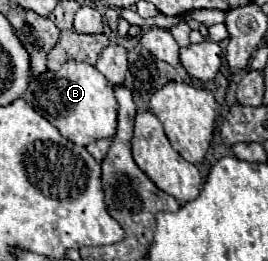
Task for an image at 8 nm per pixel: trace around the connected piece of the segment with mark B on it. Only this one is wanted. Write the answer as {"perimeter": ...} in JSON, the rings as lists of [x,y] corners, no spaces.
{"perimeter":[[[68,61],[60,71],[46,71],[34,77],[26,89],[24,101],[76,145],[88,145],[116,133],[118,103],[114,99],[114,89],[108,79],[88,63]]]}

